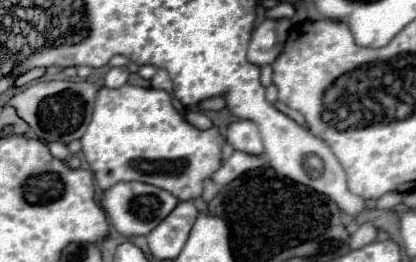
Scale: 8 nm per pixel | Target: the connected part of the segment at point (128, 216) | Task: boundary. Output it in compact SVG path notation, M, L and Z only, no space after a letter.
M117 183L113 187L109 187L107 191L103 191L101 197L101 205L105 209L105 213L109 215L113 227L117 229L117 233L121 233L123 237L139 237L139 235L147 235L151 229L155 229L177 205L177 199L159 189L159 187L151 187L147 183Z

